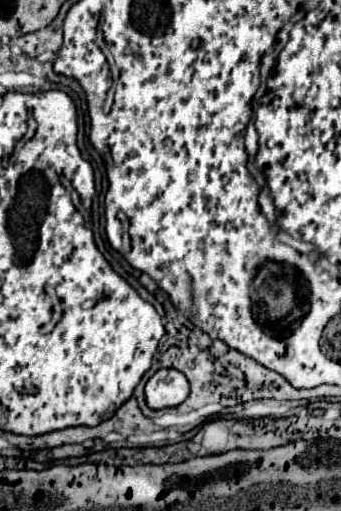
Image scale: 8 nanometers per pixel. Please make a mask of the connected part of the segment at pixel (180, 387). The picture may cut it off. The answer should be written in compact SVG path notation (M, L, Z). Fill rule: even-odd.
M158 369L146 383L146 401L150 409L180 405L190 393L184 373L178 369Z

